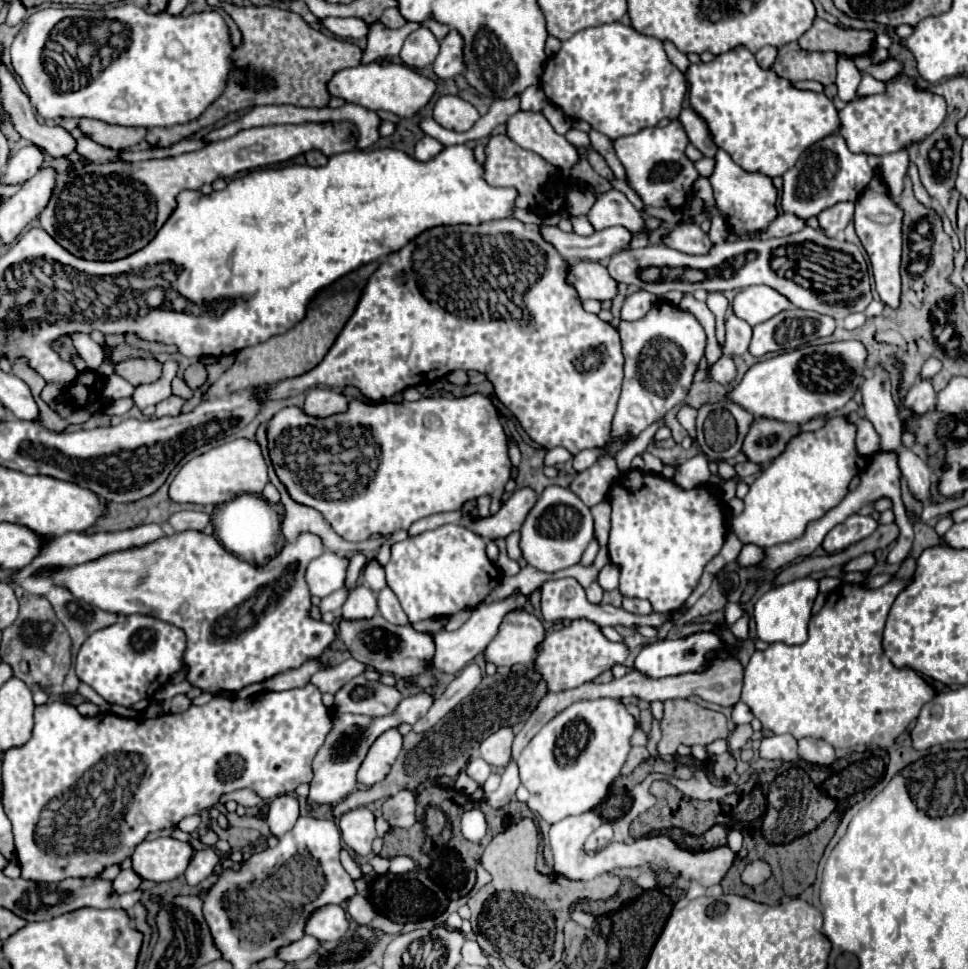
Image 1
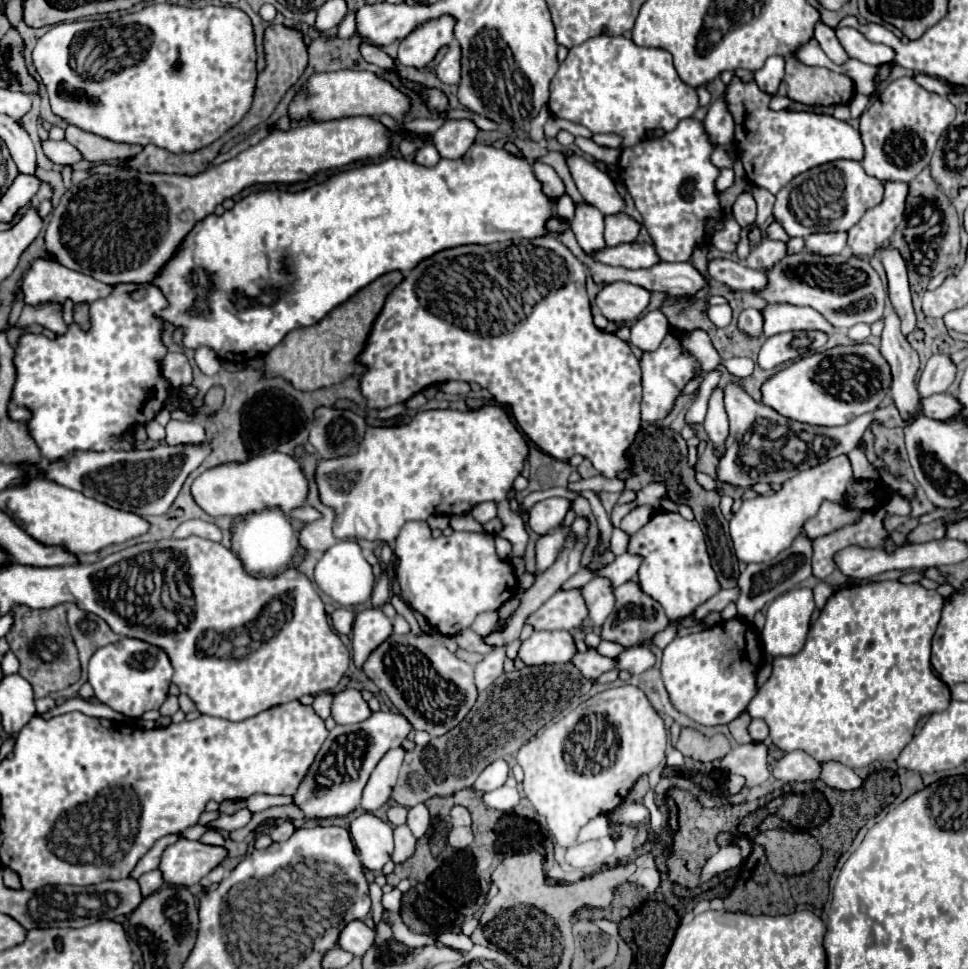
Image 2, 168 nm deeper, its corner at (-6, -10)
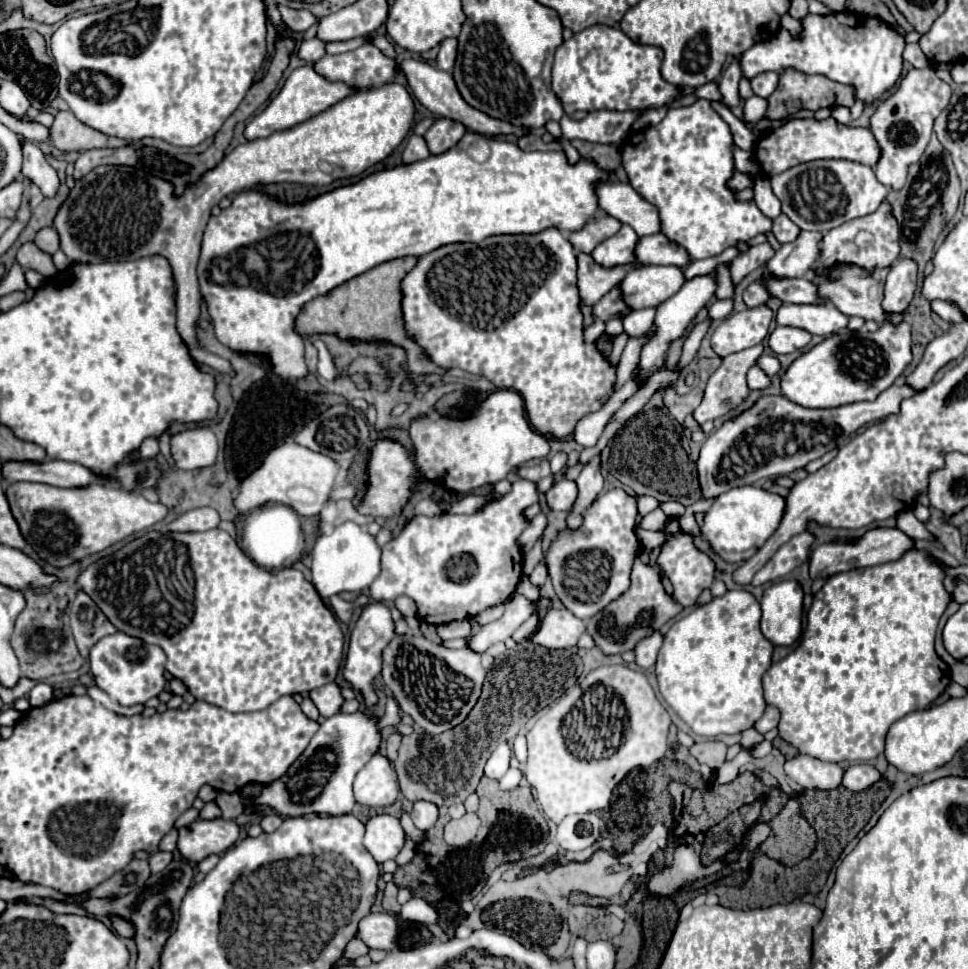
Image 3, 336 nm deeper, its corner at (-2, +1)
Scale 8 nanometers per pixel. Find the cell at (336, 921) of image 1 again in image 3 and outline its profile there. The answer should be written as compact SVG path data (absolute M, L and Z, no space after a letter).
M369 913L359 921L357 937L369 949L391 949L397 939L397 919L389 913Z

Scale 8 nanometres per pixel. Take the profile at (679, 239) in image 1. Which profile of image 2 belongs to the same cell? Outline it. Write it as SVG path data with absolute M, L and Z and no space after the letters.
M721 258L709 262L709 274L715 282L727 284L733 290L743 290L743 292L753 292L753 294L765 290L769 284L769 278L765 272L757 272L739 262L721 260Z

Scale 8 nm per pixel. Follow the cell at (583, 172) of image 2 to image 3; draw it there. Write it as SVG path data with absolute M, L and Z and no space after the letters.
M617 179L595 181L595 195L605 213L631 225L639 237L659 231L657 209L647 203L629 183L621 183Z

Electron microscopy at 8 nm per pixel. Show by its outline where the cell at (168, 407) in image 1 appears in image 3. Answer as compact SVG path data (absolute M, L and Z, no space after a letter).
M193 427L171 435L171 457L179 469L197 469L215 463L217 437L211 427Z

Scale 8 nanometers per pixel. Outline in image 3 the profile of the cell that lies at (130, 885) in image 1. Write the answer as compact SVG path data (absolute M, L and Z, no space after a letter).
M157 851L157 853L153 853L153 855L149 857L149 867L151 867L153 873L161 873L161 871L171 863L171 859L173 859L171 853L161 853L161 851Z

